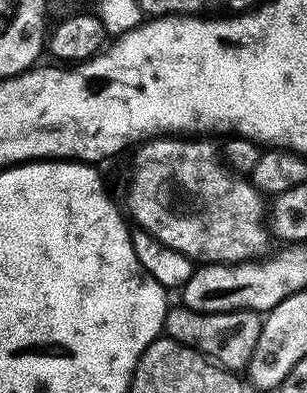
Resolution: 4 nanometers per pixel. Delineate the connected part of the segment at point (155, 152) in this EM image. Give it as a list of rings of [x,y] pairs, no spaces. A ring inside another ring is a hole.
[[[157,136],[141,145],[135,151],[136,154],[136,171],[132,174],[132,183],[128,186],[128,210],[132,213],[131,221],[139,227],[141,231],[150,233],[157,238],[162,245],[176,249],[178,253],[182,253],[185,257],[192,260],[196,264],[207,264],[210,262],[245,262],[255,259],[257,256],[263,255],[269,249],[270,232],[265,224],[266,218],[266,202],[260,191],[252,187],[251,181],[247,177],[241,176],[233,172],[222,161],[221,155],[218,153],[217,147],[212,147],[208,140],[189,140],[184,136]]]

